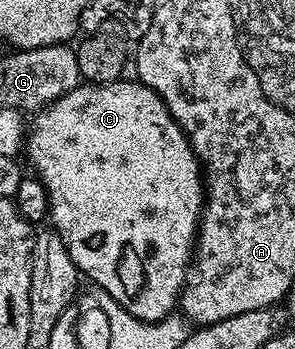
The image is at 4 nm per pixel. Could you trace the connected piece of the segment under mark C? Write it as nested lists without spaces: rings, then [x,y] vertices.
[[[136,80],[134,82],[124,82],[124,81],[111,81],[109,85],[96,85],[93,83],[79,83],[72,91],[68,91],[60,99],[56,99],[52,104],[47,105],[46,108],[37,110],[33,114],[34,126],[32,124],[29,126],[28,132],[25,134],[24,140],[24,157],[34,164],[33,172],[37,174],[42,182],[42,186],[46,189],[46,194],[48,195],[48,203],[50,204],[50,211],[48,214],[48,221],[51,225],[53,232],[60,235],[60,239],[64,243],[64,247],[68,247],[68,255],[72,255],[72,263],[76,263],[79,274],[84,275],[90,281],[95,281],[99,286],[97,287],[101,292],[107,293],[108,296],[117,305],[124,307],[124,311],[128,311],[136,319],[141,321],[163,321],[164,318],[171,316],[175,312],[176,306],[178,304],[178,298],[182,296],[182,286],[186,284],[188,280],[188,270],[192,265],[192,250],[194,248],[194,243],[196,240],[196,234],[198,232],[198,222],[202,215],[202,210],[204,208],[204,174],[200,168],[200,162],[197,155],[192,151],[192,147],[188,143],[188,139],[184,135],[184,131],[176,123],[176,119],[172,119],[172,115],[168,111],[168,107],[160,99],[160,95],[156,95],[156,91],[152,91],[148,86],[142,84],[141,81]]]

